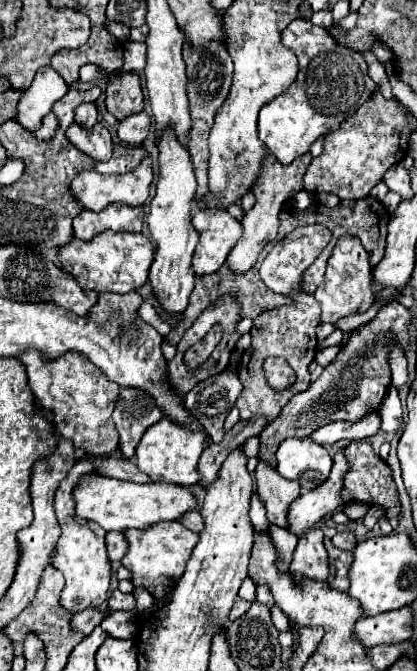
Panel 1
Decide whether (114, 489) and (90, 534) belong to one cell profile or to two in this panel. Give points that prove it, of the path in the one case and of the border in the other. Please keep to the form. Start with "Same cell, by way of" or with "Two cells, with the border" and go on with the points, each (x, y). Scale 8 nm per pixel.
Two cells, with the border (96, 473), (85, 474), (76, 483), (72, 495), (75, 503), (75, 512), (78, 514), (78, 517), (96, 522), (96, 525), (104, 528), (106, 532)

